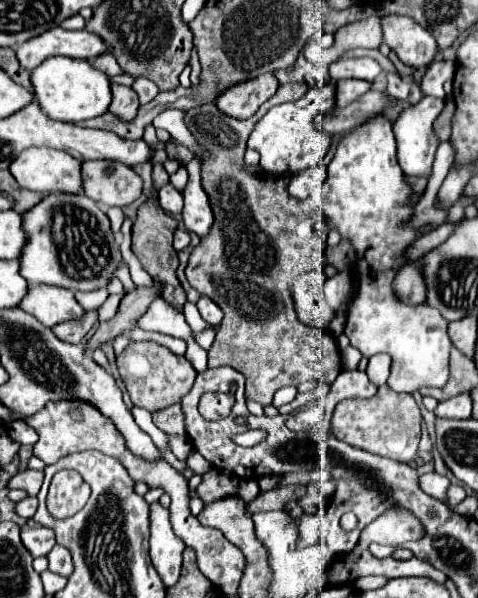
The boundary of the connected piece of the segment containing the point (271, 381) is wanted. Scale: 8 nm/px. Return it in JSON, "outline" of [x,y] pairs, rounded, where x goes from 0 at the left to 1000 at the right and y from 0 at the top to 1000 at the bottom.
{"outline":[[[615,137],[594,140],[582,147],[582,154],[552,171],[552,177],[519,201],[494,201],[485,194],[473,194],[452,181],[452,174],[427,174],[414,181],[402,181],[389,187],[389,211],[410,227],[410,234],[431,244],[444,261],[427,264],[427,298],[423,311],[439,328],[439,341],[448,351],[448,375],[435,391],[397,425],[393,445],[389,445],[389,465],[402,482],[410,482],[423,495],[435,495],[448,502],[464,522],[469,535],[456,545],[452,565],[444,582],[435,585],[435,612],[460,615],[481,612],[498,619],[515,632],[515,666],[544,672],[548,679],[569,676],[569,662],[590,645],[623,645],[640,635],[682,635],[686,642],[707,629],[711,622],[711,585],[699,569],[699,562],[682,552],[636,545],[619,522],[615,505],[607,495],[607,478],[615,465],[623,462],[628,431],[632,431],[632,401],[623,398],[628,365],[644,365],[644,358],[628,358],[628,338],[607,331],[598,321],[603,294],[586,294],[573,301],[548,294],[523,294],[502,284],[502,271],[510,264],[515,234],[531,214],[531,207],[548,197],[548,191],[590,171],[623,167],[644,154],[640,137]]]}

